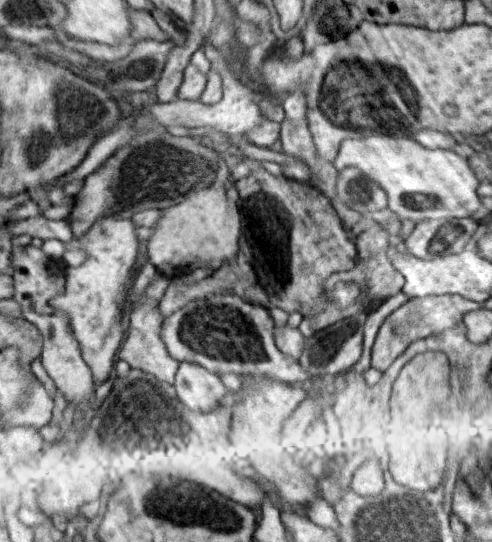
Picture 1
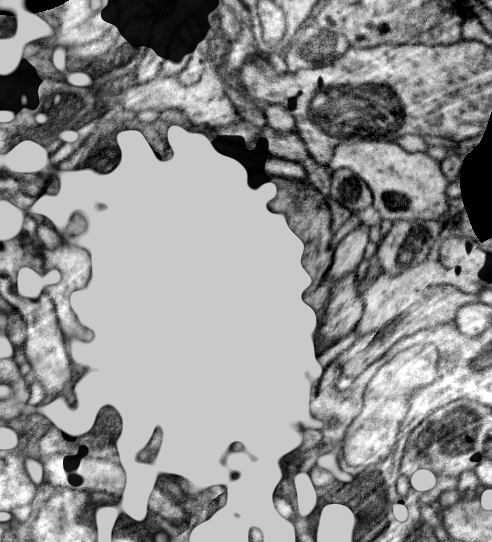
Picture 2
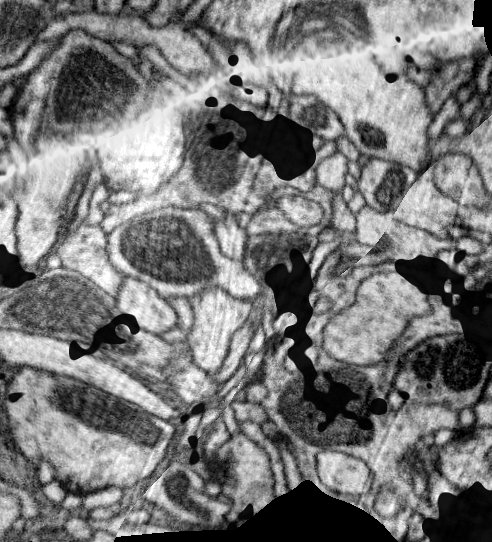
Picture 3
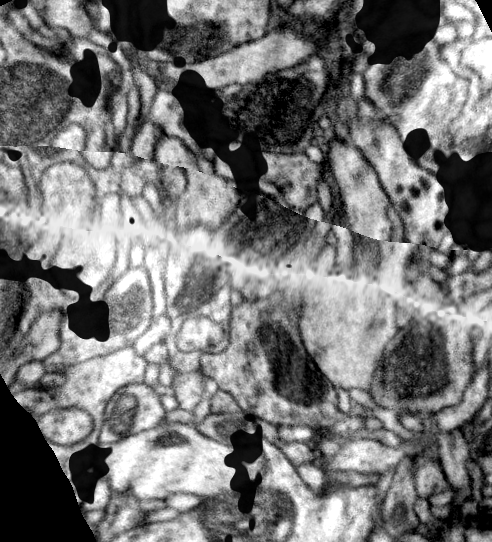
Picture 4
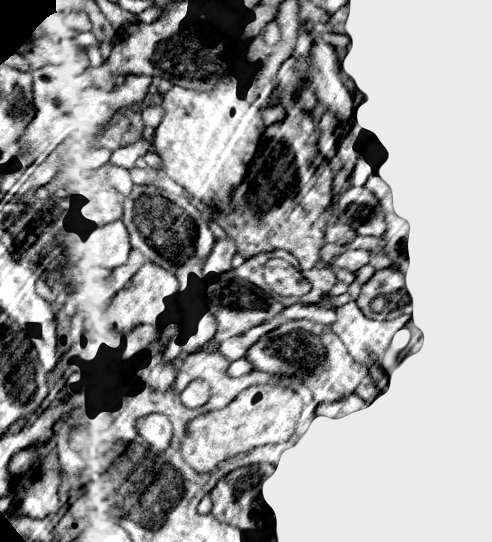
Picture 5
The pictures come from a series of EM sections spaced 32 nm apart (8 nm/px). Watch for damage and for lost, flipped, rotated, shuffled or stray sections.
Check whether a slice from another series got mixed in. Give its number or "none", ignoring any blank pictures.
none

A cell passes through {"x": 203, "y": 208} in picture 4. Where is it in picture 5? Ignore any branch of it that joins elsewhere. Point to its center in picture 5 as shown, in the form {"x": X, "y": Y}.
{"x": 150, "y": 295}

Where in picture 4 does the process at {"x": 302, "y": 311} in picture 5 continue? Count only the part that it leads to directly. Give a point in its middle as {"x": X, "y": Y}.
{"x": 157, "y": 331}

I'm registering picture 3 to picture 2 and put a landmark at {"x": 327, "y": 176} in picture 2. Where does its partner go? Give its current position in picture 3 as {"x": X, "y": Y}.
{"x": 290, "y": 101}

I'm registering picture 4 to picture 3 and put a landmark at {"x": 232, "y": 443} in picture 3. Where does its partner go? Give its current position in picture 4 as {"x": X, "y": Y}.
{"x": 91, "y": 24}

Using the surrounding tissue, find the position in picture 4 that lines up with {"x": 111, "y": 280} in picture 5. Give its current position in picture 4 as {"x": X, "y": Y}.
{"x": 205, "y": 154}

